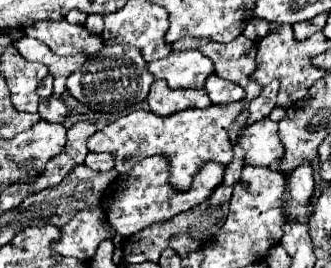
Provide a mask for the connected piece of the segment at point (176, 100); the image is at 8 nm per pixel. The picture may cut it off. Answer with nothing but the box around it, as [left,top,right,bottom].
[147,80,211,116]

